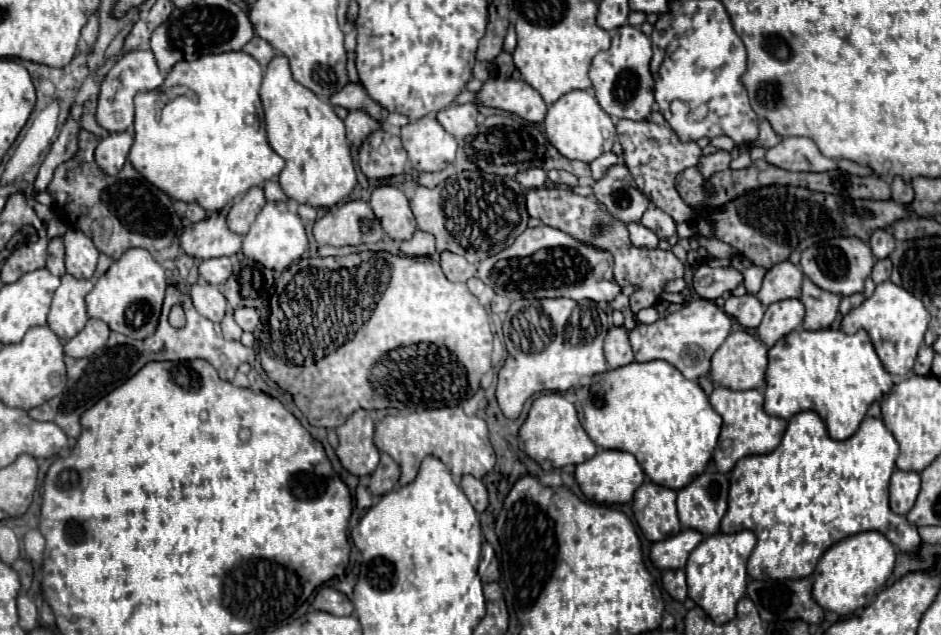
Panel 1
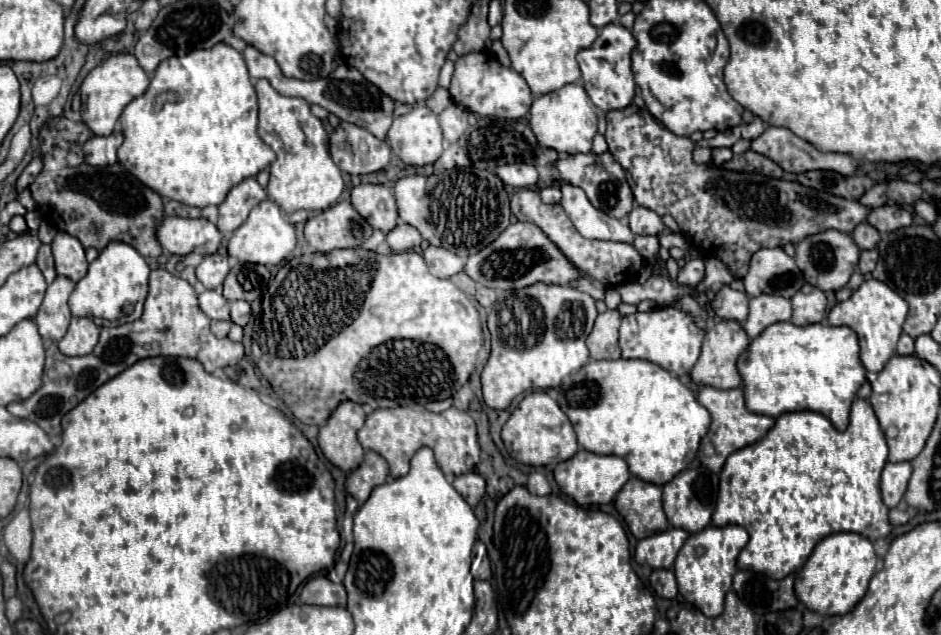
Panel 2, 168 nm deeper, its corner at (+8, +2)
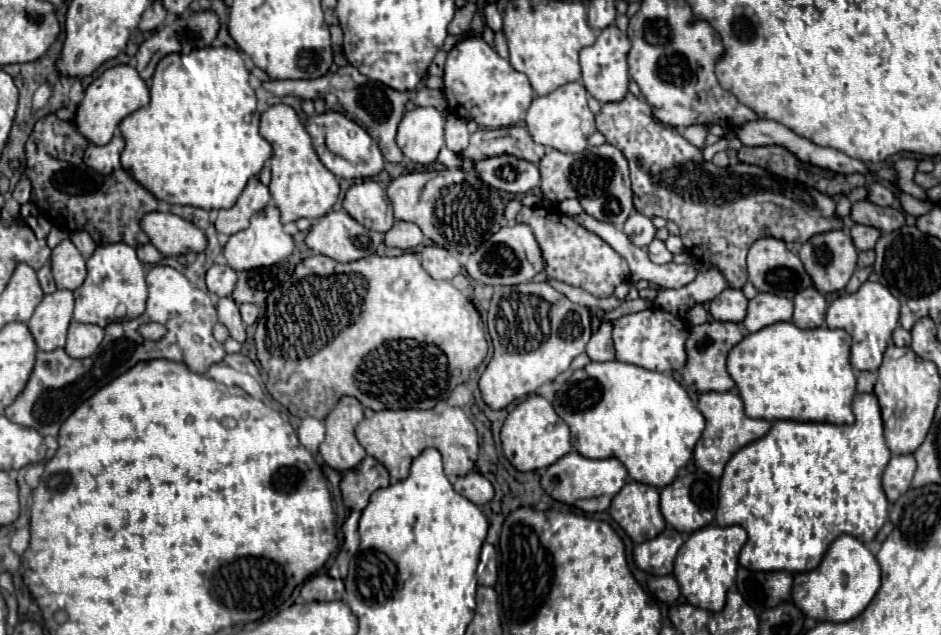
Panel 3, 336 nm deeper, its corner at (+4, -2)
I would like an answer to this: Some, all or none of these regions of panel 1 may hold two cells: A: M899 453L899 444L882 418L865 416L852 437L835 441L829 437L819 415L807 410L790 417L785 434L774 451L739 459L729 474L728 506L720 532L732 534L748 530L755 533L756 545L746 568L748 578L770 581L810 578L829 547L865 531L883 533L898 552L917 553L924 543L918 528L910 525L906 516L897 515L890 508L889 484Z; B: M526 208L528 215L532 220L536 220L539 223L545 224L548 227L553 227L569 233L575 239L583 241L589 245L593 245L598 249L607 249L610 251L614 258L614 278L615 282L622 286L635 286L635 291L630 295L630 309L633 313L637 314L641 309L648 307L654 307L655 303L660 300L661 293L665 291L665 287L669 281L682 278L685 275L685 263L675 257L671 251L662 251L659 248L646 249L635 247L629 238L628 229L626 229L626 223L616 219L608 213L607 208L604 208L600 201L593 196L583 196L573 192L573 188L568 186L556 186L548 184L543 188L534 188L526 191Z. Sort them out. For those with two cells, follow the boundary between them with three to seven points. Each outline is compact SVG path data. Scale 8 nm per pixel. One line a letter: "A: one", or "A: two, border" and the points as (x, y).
A: one
B: one

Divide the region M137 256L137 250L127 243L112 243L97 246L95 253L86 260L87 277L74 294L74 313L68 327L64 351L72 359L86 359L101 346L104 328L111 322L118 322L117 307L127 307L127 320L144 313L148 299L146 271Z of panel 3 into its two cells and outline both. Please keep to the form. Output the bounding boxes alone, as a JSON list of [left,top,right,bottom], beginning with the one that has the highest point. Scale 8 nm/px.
[[72,243,148,328],[64,320,104,359]]

